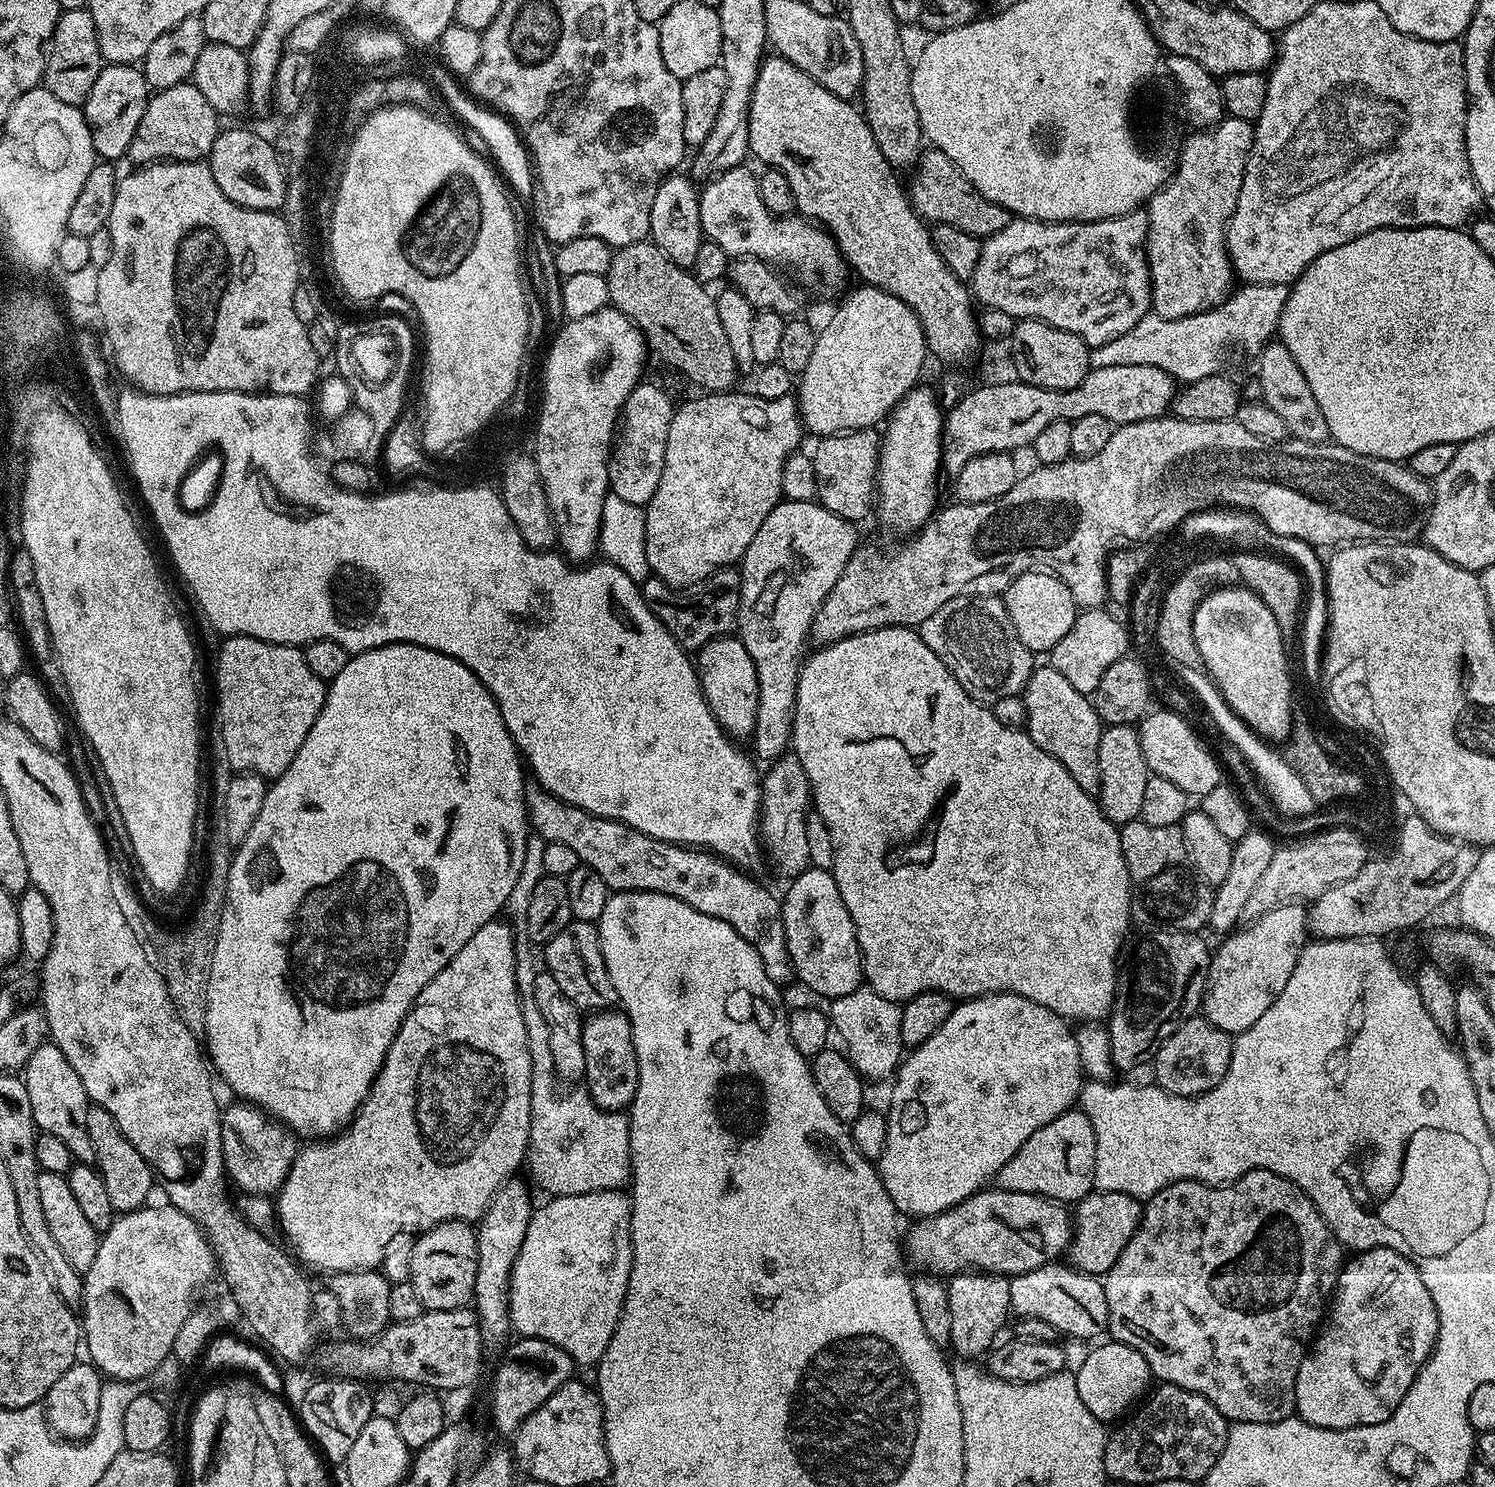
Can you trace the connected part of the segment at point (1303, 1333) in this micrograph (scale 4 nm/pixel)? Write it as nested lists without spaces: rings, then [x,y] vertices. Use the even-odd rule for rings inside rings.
[[[1255,1168],[1223,1186],[1200,1184],[1197,1180],[1175,1180],[1170,1186],[1147,1197],[1135,1234],[1130,1242],[1126,1242],[1122,1254],[1118,1254],[1118,1262],[1114,1262],[1112,1269],[1103,1277],[1108,1332],[1113,1341],[1138,1350],[1138,1354],[1146,1358],[1148,1368],[1157,1381],[1173,1384],[1206,1398],[1229,1422],[1269,1424],[1287,1420],[1296,1412],[1296,1383],[1304,1353],[1318,1331],[1326,1305],[1333,1295],[1336,1279],[1340,1277],[1340,1252],[1340,1241],[1333,1236],[1331,1228],[1312,1204],[1312,1199],[1297,1184],[1270,1170]]]

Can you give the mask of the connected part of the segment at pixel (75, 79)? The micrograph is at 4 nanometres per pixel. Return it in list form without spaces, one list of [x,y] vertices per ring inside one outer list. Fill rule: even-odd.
[[[87,7],[75,8],[69,12],[61,11],[54,26],[54,34],[46,48],[43,87],[48,88],[50,94],[54,94],[54,98],[62,98],[62,102],[83,105],[84,99],[94,86],[94,78],[98,78],[101,67],[98,30]]]

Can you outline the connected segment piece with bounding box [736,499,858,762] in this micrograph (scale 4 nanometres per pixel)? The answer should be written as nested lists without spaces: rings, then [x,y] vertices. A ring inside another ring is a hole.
[[[781,499],[780,504],[774,506],[770,514],[766,514],[766,522],[762,522],[758,534],[754,534],[754,542],[750,542],[743,560],[739,561],[740,608],[736,611],[736,626],[738,638],[746,646],[746,650],[750,650],[750,658],[758,674],[758,714],[754,741],[756,740],[755,755],[760,755],[764,762],[777,760],[785,755],[789,747],[804,636],[806,640],[812,619],[818,614],[830,590],[834,590],[846,562],[858,546],[856,528],[853,521],[838,518],[838,514],[826,510],[816,500],[794,502]]]

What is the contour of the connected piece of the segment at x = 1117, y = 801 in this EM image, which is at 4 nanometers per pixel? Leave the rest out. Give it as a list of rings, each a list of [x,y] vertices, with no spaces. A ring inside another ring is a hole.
[[[1109,724],[1100,733],[1098,742],[1098,774],[1100,791],[1098,803],[1104,817],[1117,826],[1137,819],[1142,810],[1142,797],[1149,778],[1148,763],[1140,749],[1140,734],[1130,724]]]

